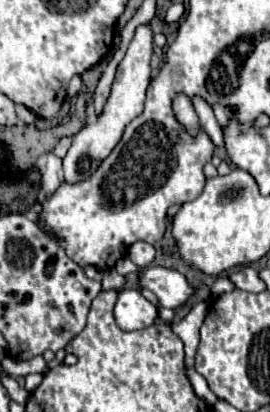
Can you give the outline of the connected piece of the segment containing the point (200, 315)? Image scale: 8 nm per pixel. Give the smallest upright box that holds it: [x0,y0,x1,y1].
[172,302,208,370]

